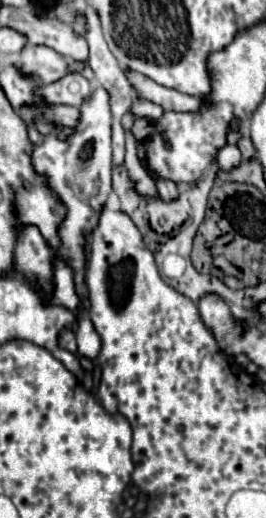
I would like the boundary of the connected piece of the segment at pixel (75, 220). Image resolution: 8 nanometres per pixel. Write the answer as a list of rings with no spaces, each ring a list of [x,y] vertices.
[[[95,87],[89,99],[79,107],[81,123],[67,139],[59,139],[53,133],[43,137],[41,147],[33,147],[33,167],[37,173],[49,179],[49,185],[57,191],[59,199],[67,205],[67,217],[59,231],[63,247],[59,253],[71,263],[77,279],[77,293],[81,295],[81,307],[89,307],[85,287],[85,233],[97,225],[97,215],[111,191],[111,103],[109,93],[103,87]]]

